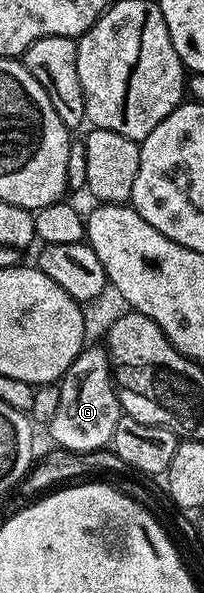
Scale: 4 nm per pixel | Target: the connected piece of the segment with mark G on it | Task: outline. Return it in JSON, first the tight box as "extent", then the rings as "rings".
{"extent":[46,345,122,454],"rings":[[[103,345],[91,346],[81,350],[74,364],[70,364],[63,378],[59,379],[58,412],[54,412],[54,416],[46,423],[46,430],[59,449],[77,450],[79,454],[105,449],[111,443],[114,428],[118,428],[118,420],[122,417],[107,349]]]}

